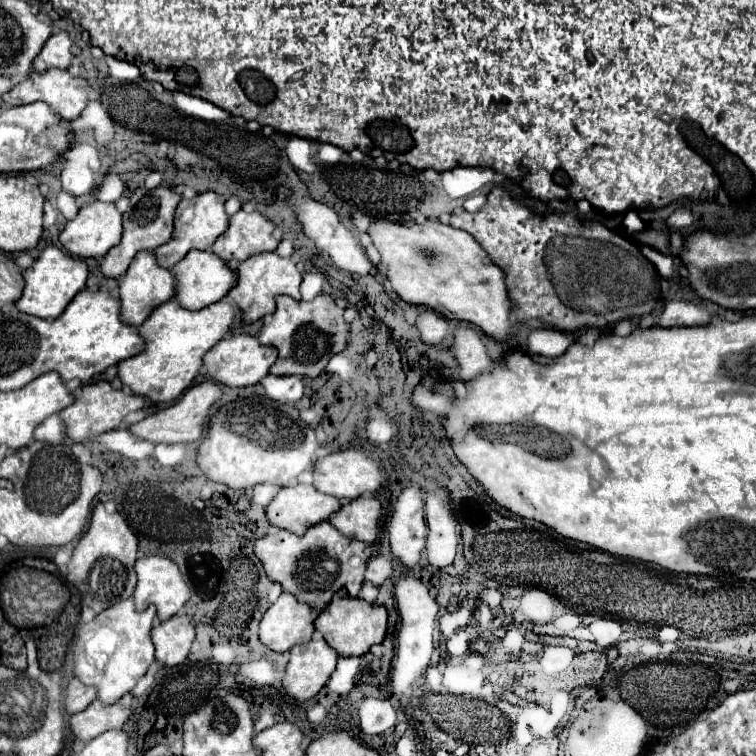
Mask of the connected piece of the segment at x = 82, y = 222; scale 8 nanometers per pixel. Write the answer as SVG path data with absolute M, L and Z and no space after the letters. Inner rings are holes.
M91 201L79 209L75 219L67 221L65 229L59 235L59 241L75 257L101 257L121 241L121 235L123 235L123 217L117 211L115 203Z

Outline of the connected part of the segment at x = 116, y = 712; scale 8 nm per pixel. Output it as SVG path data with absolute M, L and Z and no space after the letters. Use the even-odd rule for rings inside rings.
M123 695L117 703L105 705L95 699L85 711L71 715L71 729L77 739L91 741L109 729L121 729L133 713L133 695Z

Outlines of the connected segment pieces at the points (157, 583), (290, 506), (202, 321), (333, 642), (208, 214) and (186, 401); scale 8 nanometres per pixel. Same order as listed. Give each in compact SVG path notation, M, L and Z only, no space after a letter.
M147 555L147 557L137 559L135 571L137 571L137 587L135 587L133 597L135 597L135 605L139 607L139 611L143 611L147 605L155 605L157 617L163 621L175 613L179 613L185 607L185 603L189 601L191 583L183 579L181 569L171 559L167 559L163 555Z
M313 485L283 487L267 505L267 519L271 525L303 535L309 527L327 521L341 509L339 499L317 491Z
M177 299L159 305L139 327L139 333L143 339L147 339L145 351L117 365L121 383L129 385L135 395L149 397L155 403L169 403L179 399L179 395L199 373L203 355L229 333L233 319L235 307L227 301L217 301L201 311L187 311L177 303Z
M345 593L335 595L331 607L327 607L315 621L317 629L323 631L325 641L343 657L361 657L369 653L369 649L385 639L387 633L387 609L383 605L367 603L357 597L349 597Z
M213 191L195 195L193 199L183 199L175 213L175 231L171 241L155 249L155 257L159 259L159 263L163 263L163 267L173 269L187 255L189 249L211 249L215 239L223 235L229 227L229 217L223 209L223 203L225 199Z
M205 381L199 383L195 387L191 387L189 391L185 391L185 395L171 407L157 411L153 415L149 415L147 419L135 423L129 427L129 431L141 439L153 441L153 443L191 443L191 441L199 441L205 433L205 429L209 427L211 421L211 407L221 399L223 389L219 383L215 381Z

